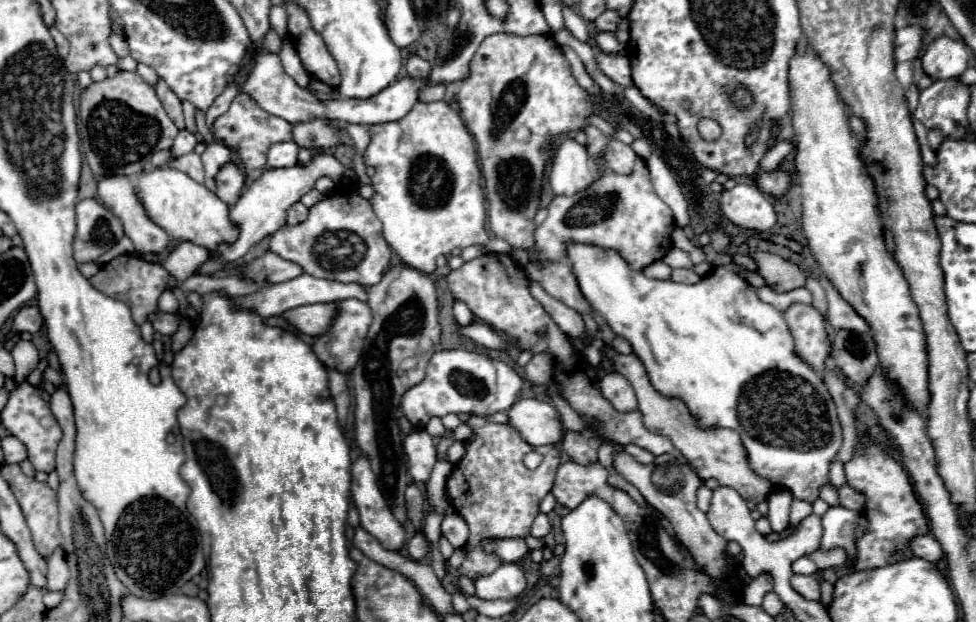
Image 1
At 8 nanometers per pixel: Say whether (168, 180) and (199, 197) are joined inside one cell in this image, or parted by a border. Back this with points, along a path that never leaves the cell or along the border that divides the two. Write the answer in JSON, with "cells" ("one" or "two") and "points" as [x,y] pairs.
{"cells":"one","points":[[184,186]]}

